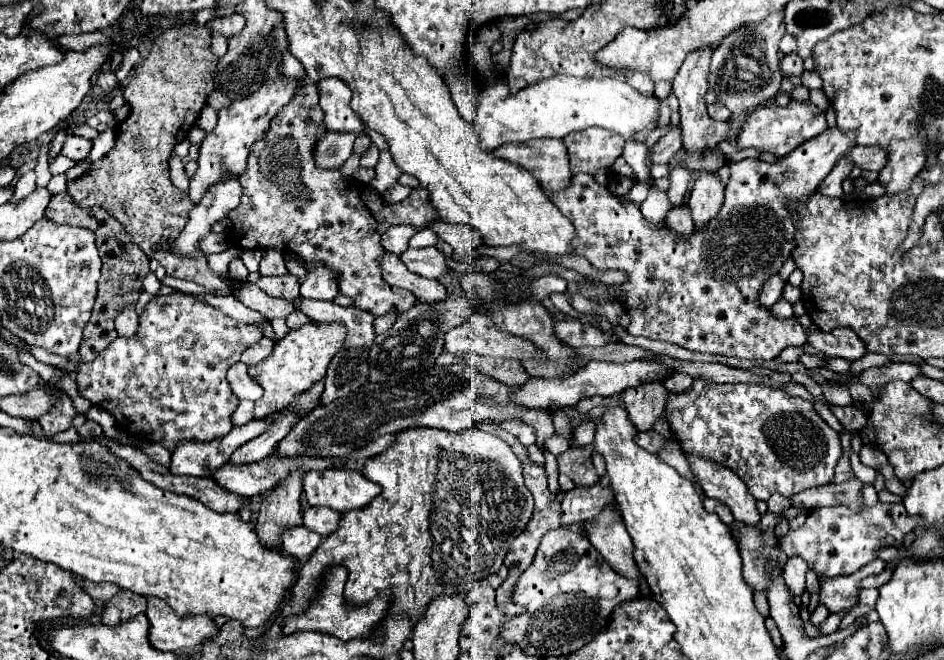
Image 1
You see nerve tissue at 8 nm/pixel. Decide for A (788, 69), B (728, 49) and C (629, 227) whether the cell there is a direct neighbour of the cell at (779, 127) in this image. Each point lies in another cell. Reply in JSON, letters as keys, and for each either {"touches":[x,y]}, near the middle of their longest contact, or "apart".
{"A":"apart","B":{"touches":[756,108]},"C":{"touches":[804,142]}}

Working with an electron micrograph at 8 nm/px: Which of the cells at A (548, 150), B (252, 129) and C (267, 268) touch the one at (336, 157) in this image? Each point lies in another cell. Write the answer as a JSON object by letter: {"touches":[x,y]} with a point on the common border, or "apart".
{"A":"apart","B":"apart","C":"apart"}

